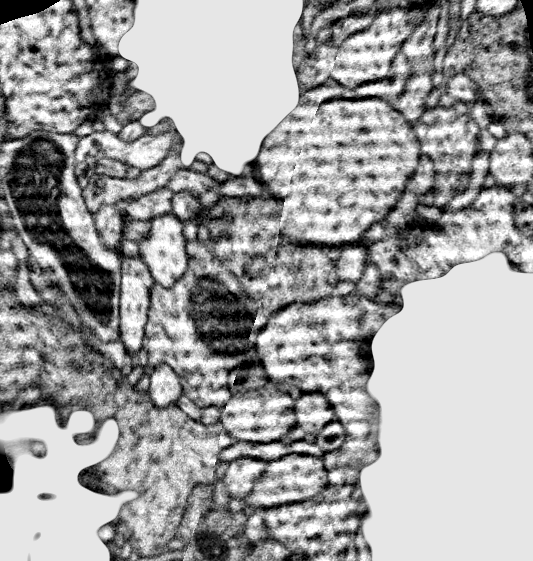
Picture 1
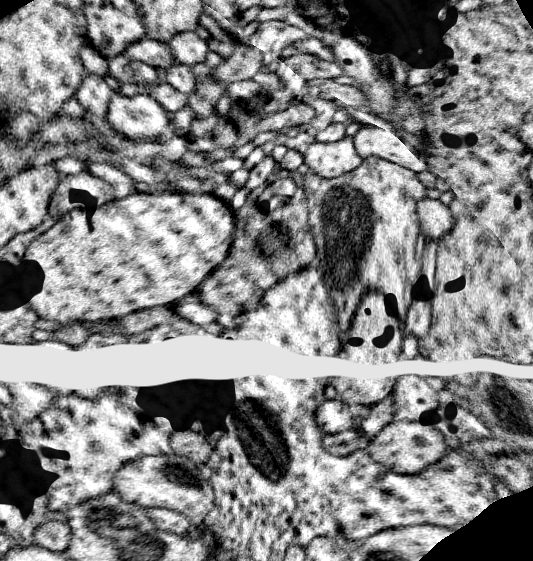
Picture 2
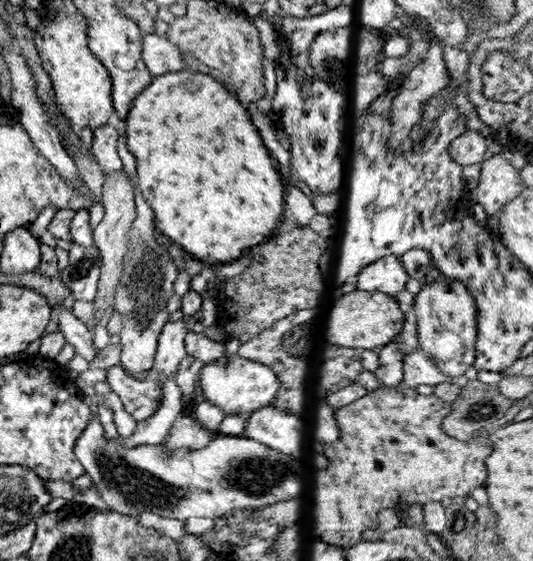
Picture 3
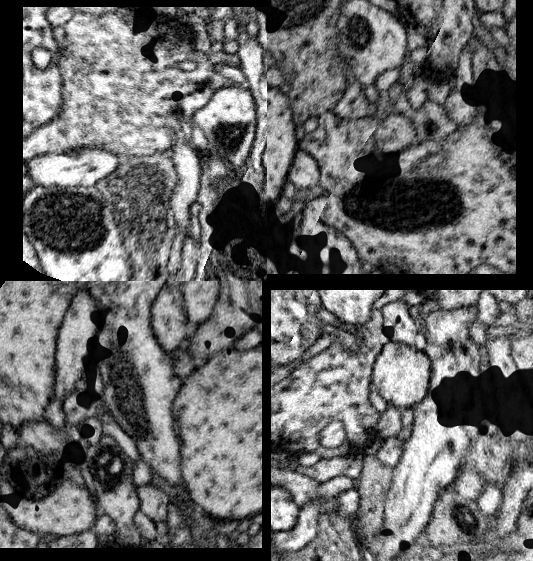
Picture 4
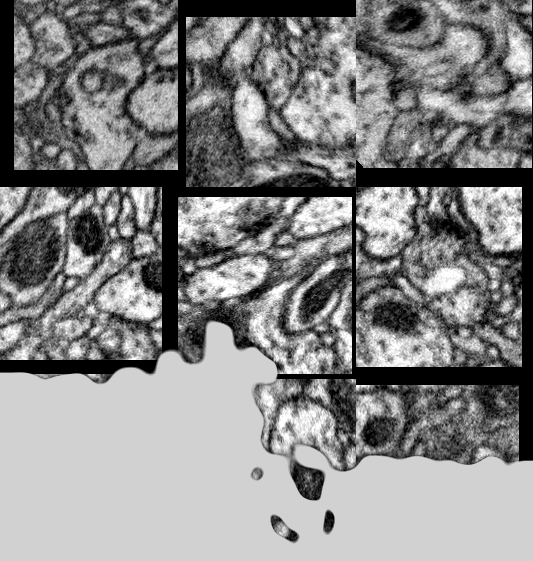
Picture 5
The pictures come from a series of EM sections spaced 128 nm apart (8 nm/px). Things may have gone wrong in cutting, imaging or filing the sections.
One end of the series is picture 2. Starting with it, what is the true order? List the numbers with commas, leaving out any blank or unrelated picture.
2, 1, 3, 5, 4

